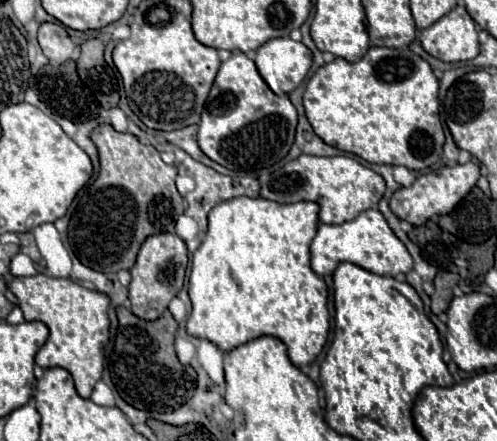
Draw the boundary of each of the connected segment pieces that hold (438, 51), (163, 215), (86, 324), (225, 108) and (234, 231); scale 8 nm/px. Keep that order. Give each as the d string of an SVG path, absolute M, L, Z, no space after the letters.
M458 4L436 24L422 30L418 40L428 54L444 62L472 60L480 52L478 28L464 4Z
M100 124L92 132L92 140L100 152L100 174L84 190L86 196L78 196L78 202L76 202L76 208L72 212L70 226L68 226L70 246L74 250L74 254L78 256L78 260L92 270L98 270L104 274L118 272L122 268L130 270L136 262L142 242L150 234L174 232L174 224L176 224L178 216L184 212L186 202L178 194L176 184L174 184L176 166L166 164L154 146L142 144L132 134L118 134L110 124Z
M46 274L12 278L10 290L18 298L26 320L40 320L50 328L46 344L36 354L36 364L42 368L60 366L68 370L74 378L78 394L82 398L90 398L94 384L102 378L104 344L110 338L110 298L102 292L84 288L70 278L50 278Z
M232 52L232 56L222 62L208 94L200 120L198 144L208 158L228 170L256 172L280 162L288 154L296 124L298 114L288 96L270 92L262 76L258 76L256 64L244 52Z
M238 196L232 200L224 200L220 204L216 204L210 214L208 214L208 232L206 238L202 242L202 246L194 252L192 258L192 272L190 272L190 284L188 284L188 294L192 300L192 314L188 318L188 334L196 336L196 338L208 338L214 344L218 344L222 350L232 350L238 344L244 344L248 340L254 340L262 334L272 334L276 338L280 338L286 346L288 346L288 356L296 366L306 366L310 362L314 362L314 358L322 352L326 340L328 340L328 332L330 332L330 314L328 314L328 288L326 282L314 274L312 266L310 266L310 242L316 236L316 228L318 228L318 204L314 202L294 202L294 204L274 204L274 200L262 200L260 196L250 198L250 196Z

